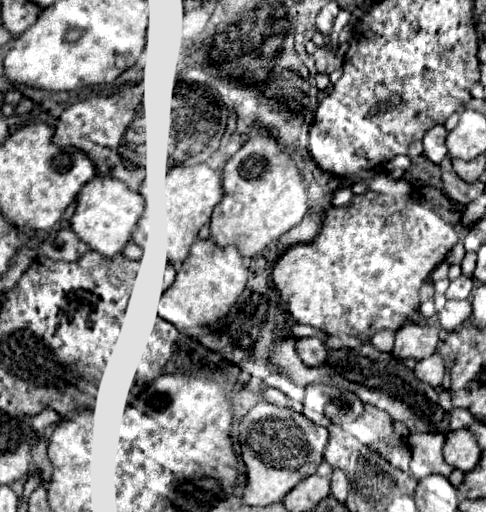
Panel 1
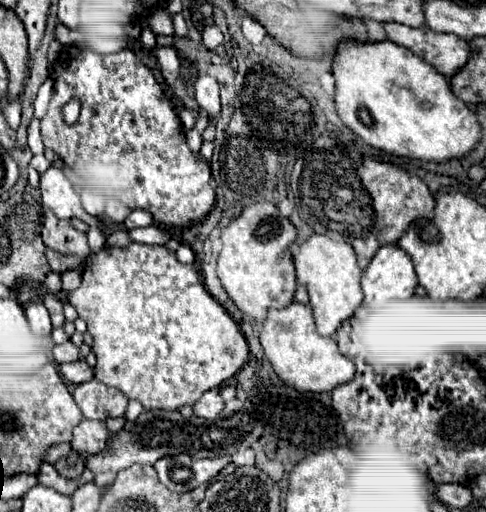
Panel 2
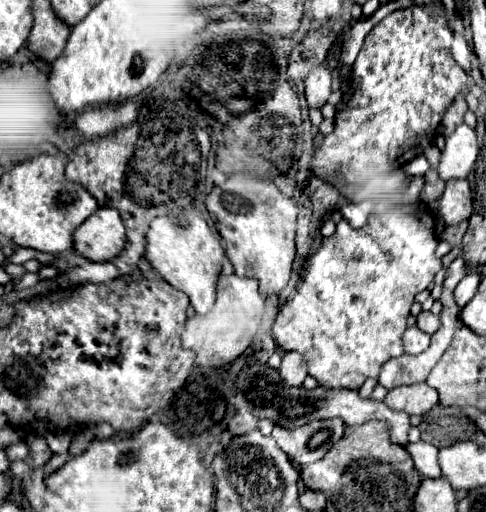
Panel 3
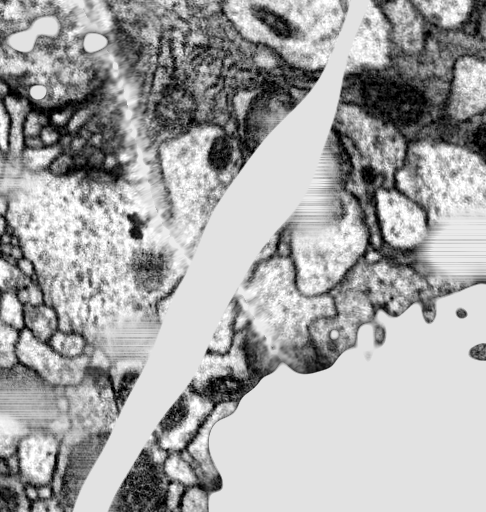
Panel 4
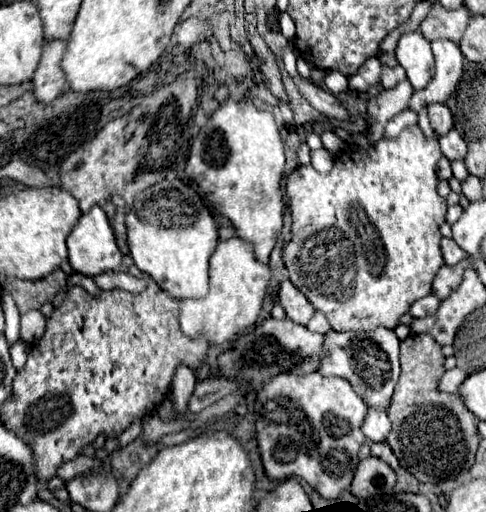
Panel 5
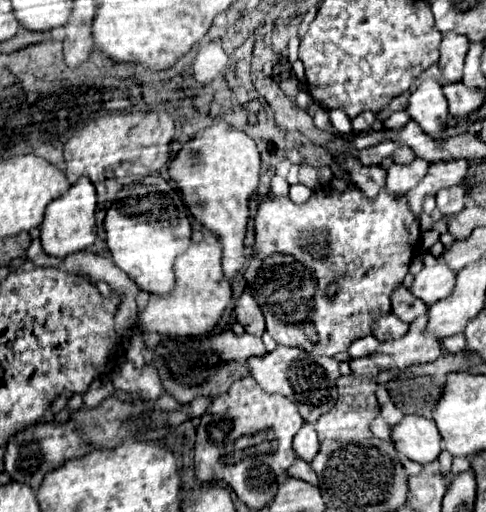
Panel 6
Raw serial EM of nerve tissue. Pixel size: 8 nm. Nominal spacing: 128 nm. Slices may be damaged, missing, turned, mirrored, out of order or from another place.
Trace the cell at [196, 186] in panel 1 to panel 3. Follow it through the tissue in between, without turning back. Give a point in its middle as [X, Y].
[187, 254]

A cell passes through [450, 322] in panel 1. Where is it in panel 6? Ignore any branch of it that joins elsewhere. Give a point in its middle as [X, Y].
[390, 328]

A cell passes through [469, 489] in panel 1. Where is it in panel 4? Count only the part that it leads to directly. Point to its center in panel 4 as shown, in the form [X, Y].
[11, 502]

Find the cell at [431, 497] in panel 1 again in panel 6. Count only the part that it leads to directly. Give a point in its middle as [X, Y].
[417, 438]

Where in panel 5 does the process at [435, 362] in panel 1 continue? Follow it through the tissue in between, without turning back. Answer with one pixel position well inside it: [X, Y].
[443, 326]

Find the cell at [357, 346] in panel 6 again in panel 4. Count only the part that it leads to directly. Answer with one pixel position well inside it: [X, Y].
[71, 345]

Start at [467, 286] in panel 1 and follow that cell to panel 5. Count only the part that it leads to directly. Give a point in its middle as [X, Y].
[453, 254]

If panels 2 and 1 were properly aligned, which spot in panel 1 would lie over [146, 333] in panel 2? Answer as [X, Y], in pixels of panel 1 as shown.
[370, 271]

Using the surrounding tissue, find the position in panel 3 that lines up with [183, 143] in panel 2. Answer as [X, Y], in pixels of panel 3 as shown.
[339, 116]

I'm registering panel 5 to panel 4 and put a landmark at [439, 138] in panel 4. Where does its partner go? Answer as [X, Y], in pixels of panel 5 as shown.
[24, 185]

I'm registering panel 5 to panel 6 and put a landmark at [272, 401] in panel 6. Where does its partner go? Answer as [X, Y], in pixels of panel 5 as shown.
[324, 383]

